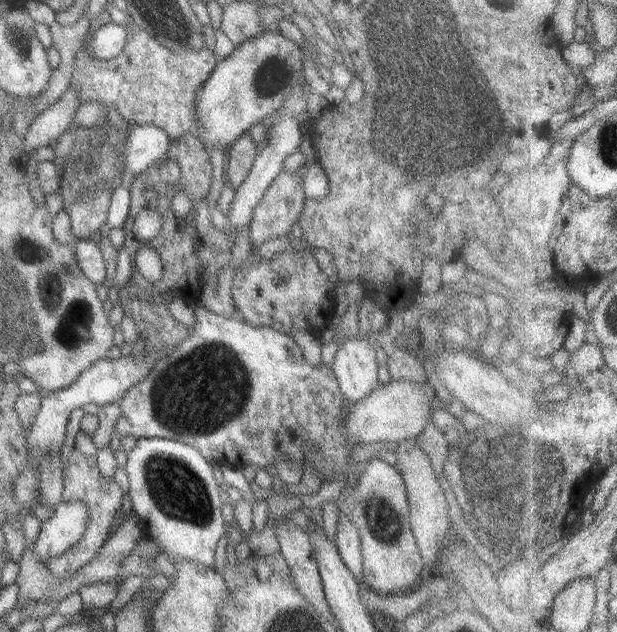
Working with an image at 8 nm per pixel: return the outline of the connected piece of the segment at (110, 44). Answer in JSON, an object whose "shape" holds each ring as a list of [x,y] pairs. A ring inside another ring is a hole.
{"shape":[[[109,21],[94,30],[90,40],[90,51],[94,58],[107,60],[121,52],[125,41],[125,26]]]}

